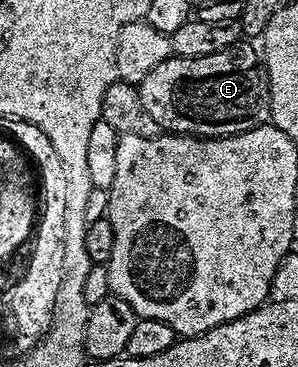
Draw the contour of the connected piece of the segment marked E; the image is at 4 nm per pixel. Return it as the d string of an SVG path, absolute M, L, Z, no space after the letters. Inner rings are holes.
M238 42L227 46L227 50L219 50L219 54L207 54L207 58L183 58L174 55L167 57L137 85L142 113L148 119L150 116L161 127L158 129L162 133L178 136L234 136L270 123L267 77L258 49L256 52L252 46L254 45L249 42Z

